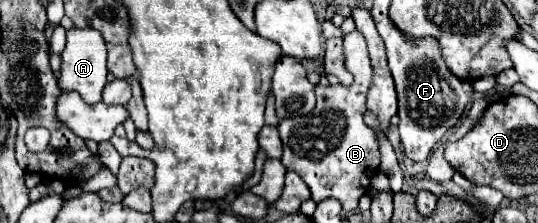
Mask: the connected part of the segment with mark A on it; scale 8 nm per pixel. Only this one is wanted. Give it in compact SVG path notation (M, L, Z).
M72 27L70 31L66 31L66 47L62 51L62 67L58 75L58 85L68 91L78 91L86 103L98 103L102 99L106 75L108 75L106 43L102 35L92 27L86 27L86 29Z

